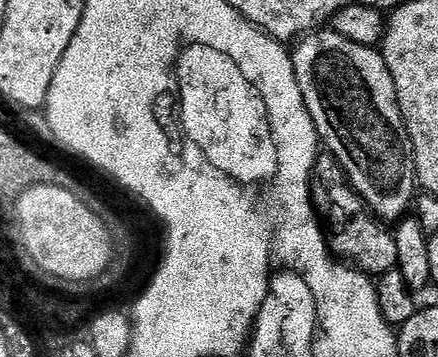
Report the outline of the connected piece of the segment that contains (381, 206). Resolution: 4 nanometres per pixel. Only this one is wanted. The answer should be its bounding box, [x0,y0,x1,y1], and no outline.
[291,30,418,222]

